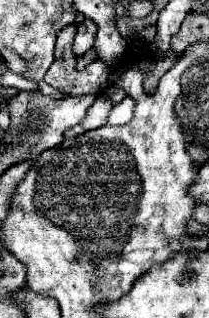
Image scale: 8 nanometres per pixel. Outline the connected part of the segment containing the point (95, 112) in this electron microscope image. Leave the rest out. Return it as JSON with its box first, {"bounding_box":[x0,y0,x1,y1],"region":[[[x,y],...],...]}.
{"bounding_box":[65,95,113,137],"region":[[[99,95],[97,101],[93,103],[93,107],[87,111],[87,117],[81,123],[77,123],[75,127],[67,129],[65,137],[77,137],[77,135],[81,135],[81,133],[85,133],[89,129],[97,129],[97,127],[105,125],[111,107],[113,107],[113,103],[105,95]]]}

